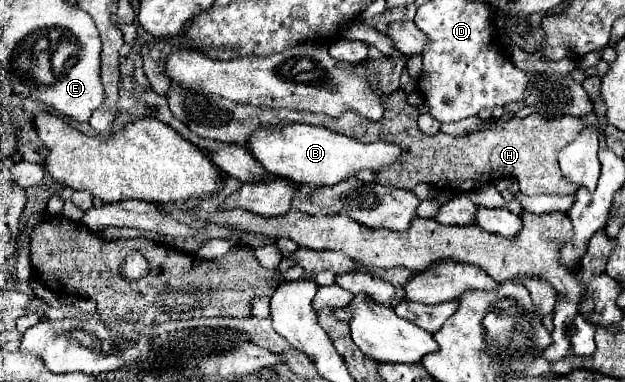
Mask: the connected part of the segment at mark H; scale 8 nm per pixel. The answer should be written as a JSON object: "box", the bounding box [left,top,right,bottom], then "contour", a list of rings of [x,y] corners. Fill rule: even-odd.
{"box":[322,90,588,196],"contour":[[[396,90],[394,94],[382,98],[384,116],[374,122],[356,112],[344,112],[340,118],[322,116],[322,126],[356,138],[360,142],[394,142],[400,144],[404,150],[402,162],[398,168],[390,168],[390,174],[376,178],[380,184],[412,190],[416,184],[436,184],[444,186],[452,192],[470,192],[472,188],[498,180],[502,176],[514,176],[520,182],[520,192],[526,196],[536,194],[572,194],[576,186],[562,176],[558,166],[558,152],[576,140],[576,136],[588,126],[584,118],[576,116],[562,116],[562,118],[544,118],[540,114],[530,114],[526,118],[510,118],[510,120],[496,120],[490,118],[484,122],[480,130],[474,130],[464,136],[446,136],[442,132],[434,136],[426,136],[418,128],[420,110],[410,106],[406,100],[404,90]]]}

